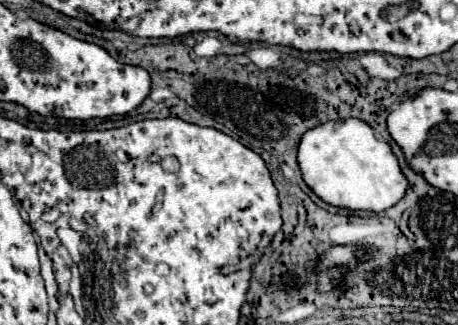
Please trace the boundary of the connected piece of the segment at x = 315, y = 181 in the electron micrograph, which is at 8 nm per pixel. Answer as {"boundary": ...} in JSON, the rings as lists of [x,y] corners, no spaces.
{"boundary":[[[357,118],[325,122],[301,136],[297,162],[305,184],[327,204],[349,210],[383,212],[397,204],[407,188],[387,142],[379,142],[369,124]]]}

